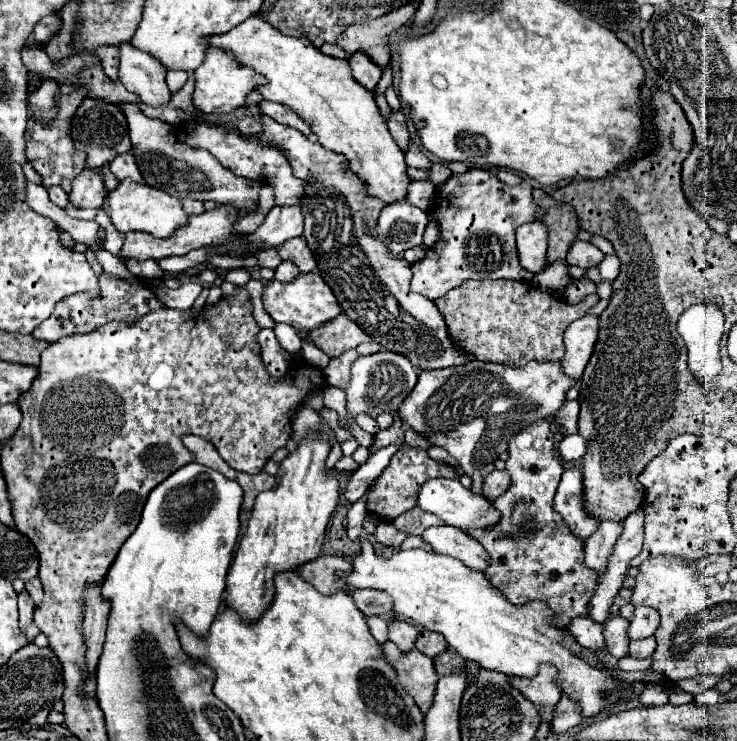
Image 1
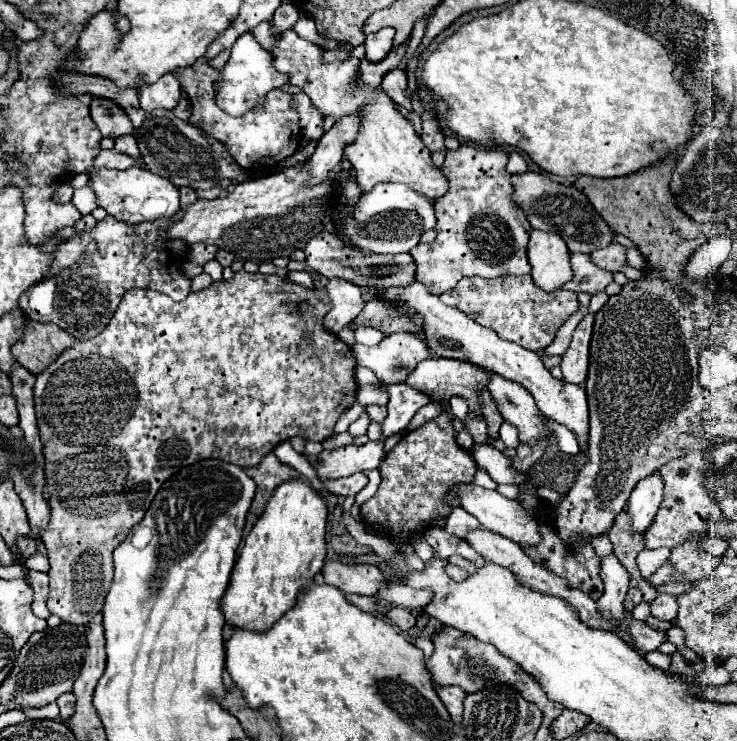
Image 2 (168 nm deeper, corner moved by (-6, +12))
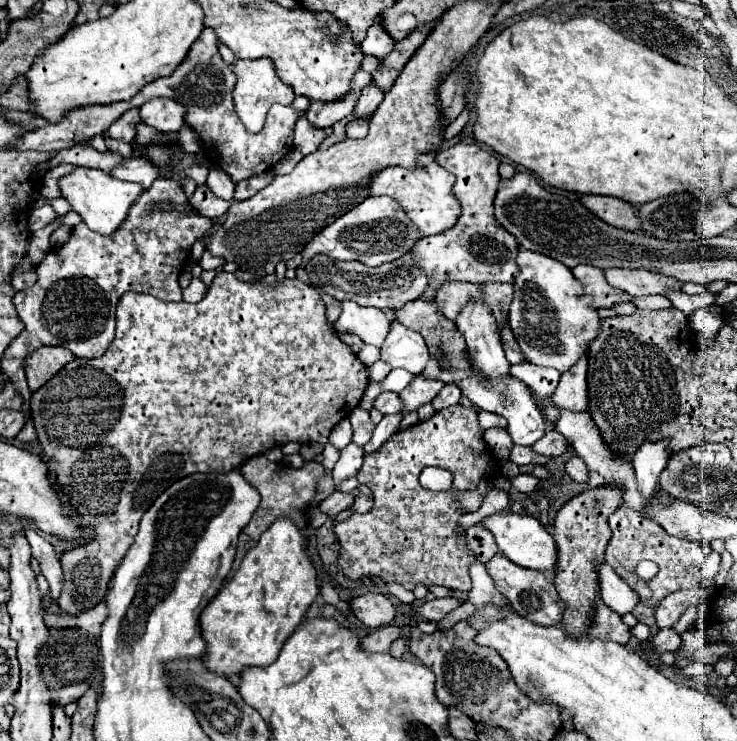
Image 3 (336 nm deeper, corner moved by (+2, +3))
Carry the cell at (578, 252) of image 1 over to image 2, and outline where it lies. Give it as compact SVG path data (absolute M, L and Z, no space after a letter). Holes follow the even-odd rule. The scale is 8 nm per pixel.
M612 242L610 246L606 248L600 248L596 252L590 254L592 262L604 270L622 270L622 266L626 264L626 252L624 252L624 246Z

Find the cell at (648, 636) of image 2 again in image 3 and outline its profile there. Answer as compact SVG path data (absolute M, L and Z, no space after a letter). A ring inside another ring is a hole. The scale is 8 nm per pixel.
M662 629L654 639L652 639L652 649L656 653L664 651L680 651L682 649L682 637L674 629Z

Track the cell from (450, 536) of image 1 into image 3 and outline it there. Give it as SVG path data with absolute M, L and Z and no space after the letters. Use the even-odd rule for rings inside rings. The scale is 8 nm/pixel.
M500 553L494 555L494 557L486 563L486 571L488 571L488 575L490 575L492 581L494 581L494 587L496 587L504 597L510 599L512 609L514 609L520 617L524 617L524 619L528 619L528 621L532 621L532 623L536 623L536 625L558 625L558 623L562 621L562 613L564 613L566 605L564 605L564 601L558 597L558 591L556 591L554 583L548 581L548 577L546 577L544 573L518 567L518 565L514 565L512 561L508 561L508 559L506 559L504 555L500 555Z

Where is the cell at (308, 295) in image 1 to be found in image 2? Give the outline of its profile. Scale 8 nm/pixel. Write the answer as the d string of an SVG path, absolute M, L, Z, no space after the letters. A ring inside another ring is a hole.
M332 278L326 284L326 290L330 296L330 310L324 316L324 328L328 332L338 334L360 314L366 304L366 298L356 284L342 278Z

